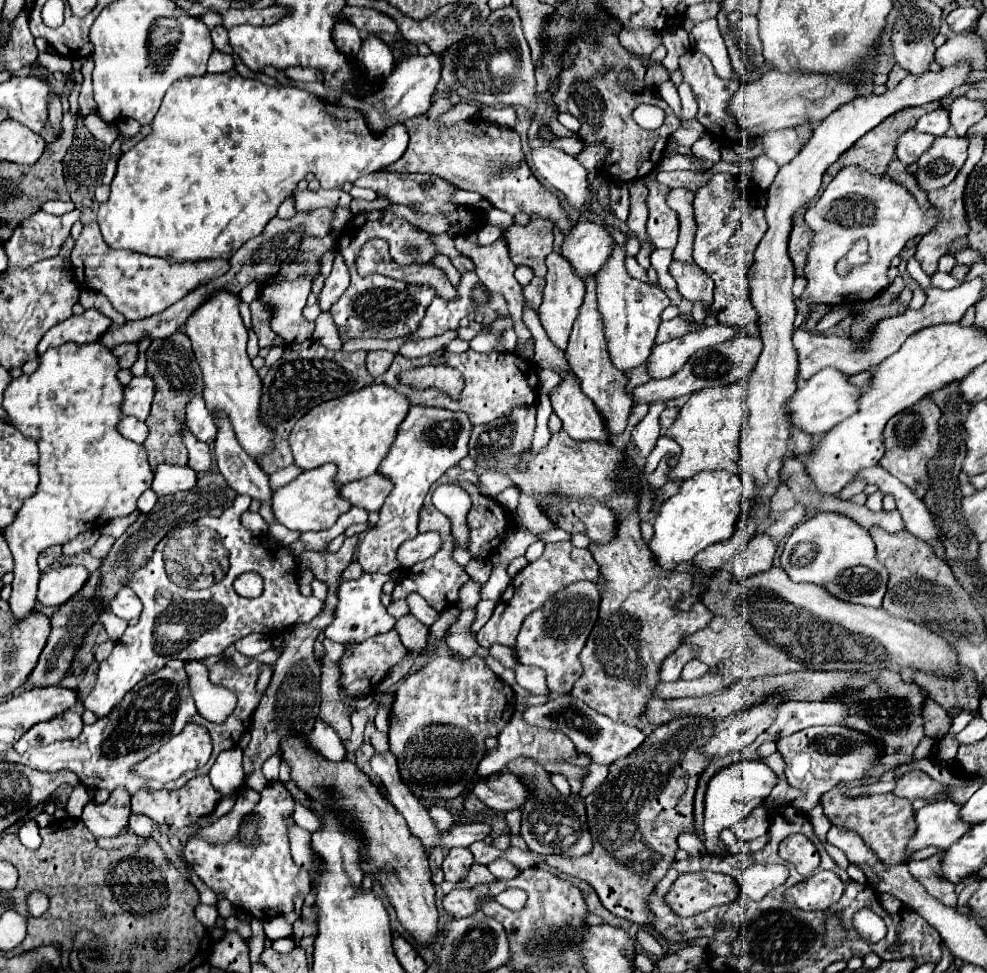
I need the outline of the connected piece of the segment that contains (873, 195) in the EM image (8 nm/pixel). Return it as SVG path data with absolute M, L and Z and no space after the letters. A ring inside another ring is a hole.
M843 168L825 188L813 208L807 210L805 222L813 232L811 250L805 266L807 286L801 294L803 302L817 304L847 304L857 300L871 300L889 286L887 270L891 260L903 250L909 238L929 232L937 222L937 210L923 212L915 196L887 176L873 176L863 168ZM857 238L869 240L869 264L855 266L847 276L835 272L835 262L847 254Z

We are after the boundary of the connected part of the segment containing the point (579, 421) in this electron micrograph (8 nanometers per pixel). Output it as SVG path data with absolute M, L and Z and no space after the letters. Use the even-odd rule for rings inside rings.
M569 372L561 374L561 384L549 392L553 412L561 418L563 430L575 440L607 440L605 420L591 404L589 398L583 396L577 378Z

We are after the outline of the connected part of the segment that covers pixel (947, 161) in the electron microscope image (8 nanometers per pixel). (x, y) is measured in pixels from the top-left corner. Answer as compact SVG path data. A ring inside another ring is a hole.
M959 136L935 138L933 146L917 160L915 180L921 190L939 190L951 184L967 160L969 142Z

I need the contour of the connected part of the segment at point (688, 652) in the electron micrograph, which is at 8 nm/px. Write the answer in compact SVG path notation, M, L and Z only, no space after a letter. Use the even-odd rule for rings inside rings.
M679 646L677 652L671 652L671 654L661 662L661 668L659 668L659 680L663 680L663 682L679 680L681 670L685 668L685 664L687 664L691 658L693 658L693 648Z

